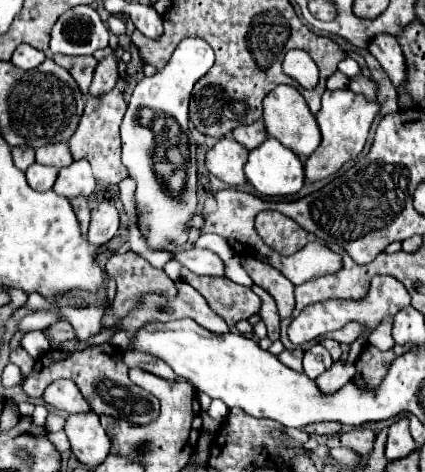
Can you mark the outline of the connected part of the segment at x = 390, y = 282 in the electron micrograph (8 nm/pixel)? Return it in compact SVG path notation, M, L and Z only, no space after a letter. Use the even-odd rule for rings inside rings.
M377 275L373 281L371 281L371 289L369 289L369 295L363 299L363 301L321 301L321 303L315 303L315 305L307 305L293 321L291 325L287 327L287 335L289 335L289 341L293 345L301 345L301 343L307 343L307 341L313 341L317 337L323 337L331 331L337 331L341 329L343 325L347 325L349 321L359 321L367 327L367 333L363 337L359 337L353 345L351 345L351 361L355 361L361 353L361 347L367 343L367 335L371 329L375 329L379 325L381 319L385 317L393 317L399 309L407 307L409 305L409 293L407 289L403 287L403 283L399 283L395 277L391 275Z

